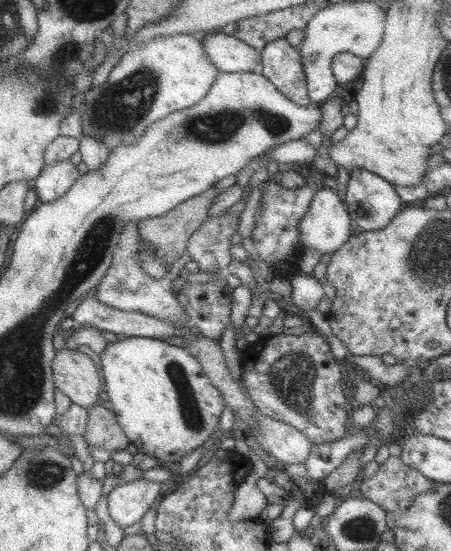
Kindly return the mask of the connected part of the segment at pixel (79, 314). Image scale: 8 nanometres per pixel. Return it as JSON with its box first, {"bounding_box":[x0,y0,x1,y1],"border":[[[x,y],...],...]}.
{"bounding_box":[71,296,177,340],"border":[[[88,296],[77,304],[71,314],[75,326],[88,324],[89,327],[103,332],[113,332],[121,337],[143,337],[161,340],[166,336],[177,336],[177,329],[165,320],[135,312],[123,312],[98,304]]]}

